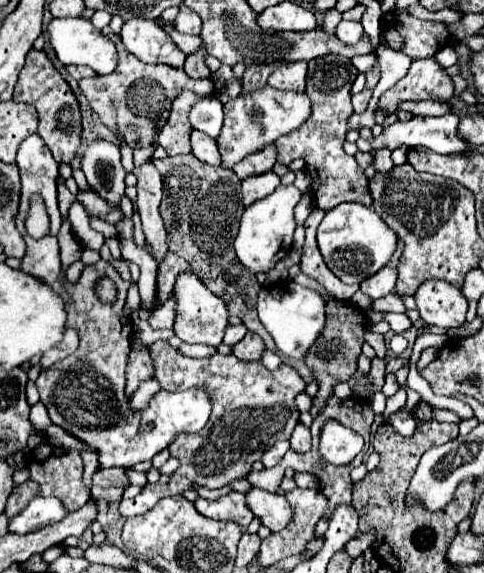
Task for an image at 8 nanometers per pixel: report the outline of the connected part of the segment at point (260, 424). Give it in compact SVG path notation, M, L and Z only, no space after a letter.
M156 341L154 345L150 345L150 355L154 359L156 379L162 385L162 389L166 389L166 391L204 389L210 397L212 415L200 433L182 435L174 441L174 445L170 445L168 451L172 457L176 457L180 461L180 467L174 471L168 485L147 484L140 495L120 501L120 515L124 519L134 517L134 515L142 515L148 509L152 509L160 499L172 497L172 495L182 495L184 491L194 489L196 485L208 487L208 489L220 489L220 487L230 485L234 479L246 479L246 475L252 471L252 463L260 461L264 451L270 449L270 445L274 445L274 441L290 439L292 429L300 417L300 411L294 407L294 397L300 391L304 391L304 387L306 387L304 379L290 365L282 365L276 371L268 371L260 361L242 361L234 355L220 355L220 353L206 357L206 359L192 359L192 357L178 353L178 349L168 345L168 341Z

